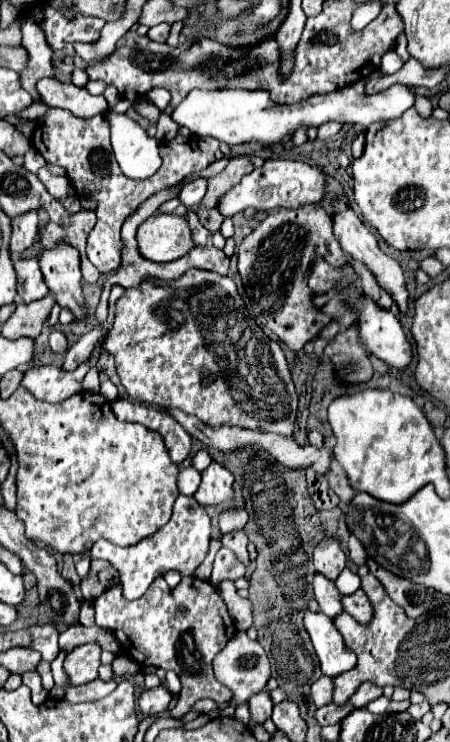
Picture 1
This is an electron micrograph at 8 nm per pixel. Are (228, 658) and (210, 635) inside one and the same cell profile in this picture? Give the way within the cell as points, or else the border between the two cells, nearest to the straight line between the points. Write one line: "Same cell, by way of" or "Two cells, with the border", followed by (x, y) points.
Two cells, with the border (230, 703), (230, 700), (233, 700), (233, 692), (215, 677), (213, 661), (239, 629)

